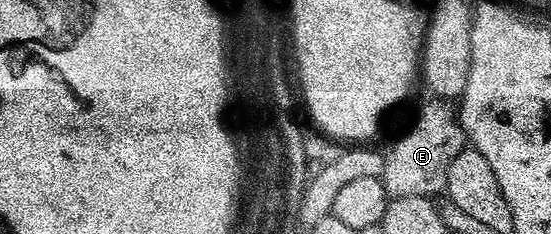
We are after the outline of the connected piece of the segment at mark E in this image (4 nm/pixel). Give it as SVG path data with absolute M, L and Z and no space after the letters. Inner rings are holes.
M428 100L421 106L413 127L385 154L381 183L390 199L403 196L437 196L445 188L451 160L463 149L467 139L458 111L448 101Z

